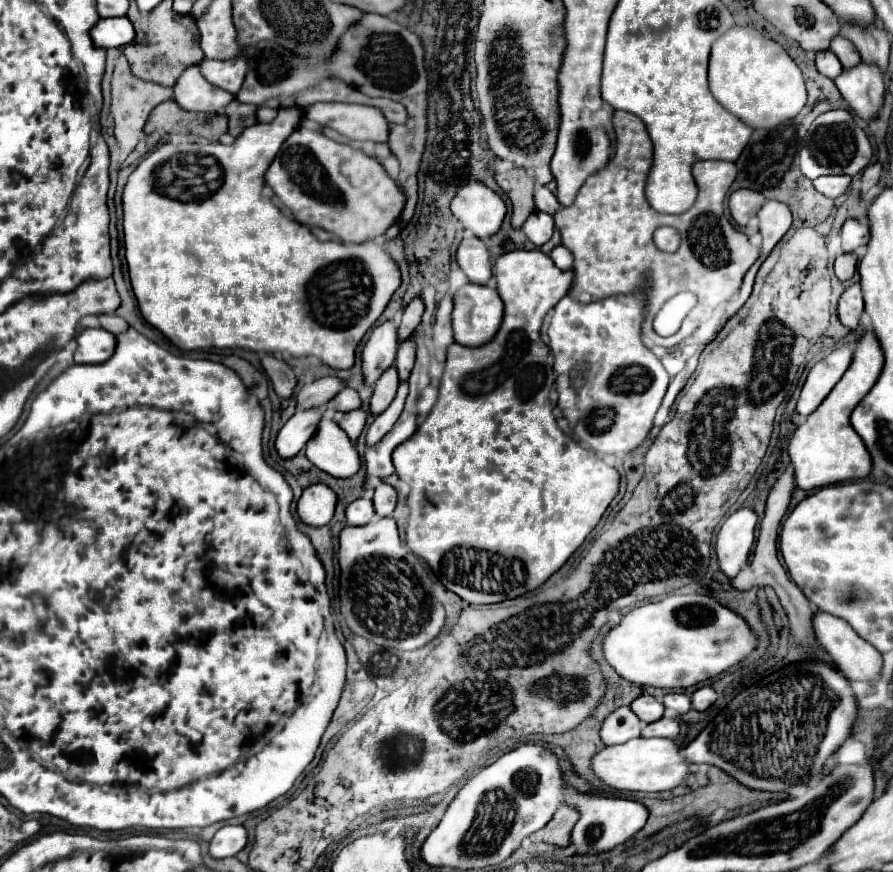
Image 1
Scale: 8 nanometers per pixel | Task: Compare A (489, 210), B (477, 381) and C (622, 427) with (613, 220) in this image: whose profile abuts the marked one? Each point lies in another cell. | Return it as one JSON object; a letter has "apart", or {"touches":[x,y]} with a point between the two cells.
{"A":"apart","B":{"touches":[571,283]},"C":{"touches":[602,299]}}

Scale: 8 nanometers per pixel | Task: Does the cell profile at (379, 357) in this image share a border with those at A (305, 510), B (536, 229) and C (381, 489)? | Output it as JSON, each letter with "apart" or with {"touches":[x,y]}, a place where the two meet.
{"A":"apart","B":"apart","C":"apart"}

